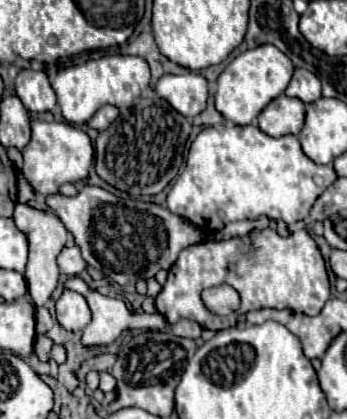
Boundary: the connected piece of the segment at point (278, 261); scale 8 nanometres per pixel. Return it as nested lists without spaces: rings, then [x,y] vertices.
[[[305,221],[287,225],[289,235],[281,237],[275,229],[253,229],[245,237],[229,241],[209,241],[185,247],[179,259],[169,269],[167,281],[155,297],[155,307],[169,325],[179,319],[197,321],[203,329],[215,331],[215,321],[207,319],[207,309],[201,301],[201,291],[221,283],[231,285],[241,295],[241,313],[253,309],[293,309],[305,315],[317,315],[331,297],[331,285],[325,269],[325,259],[305,229]]]

